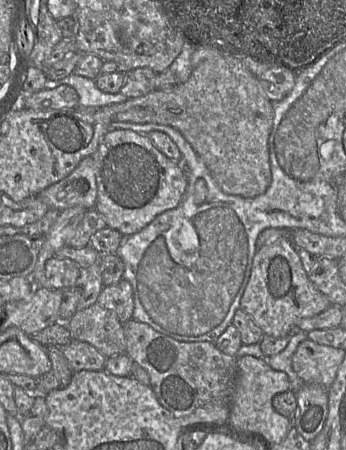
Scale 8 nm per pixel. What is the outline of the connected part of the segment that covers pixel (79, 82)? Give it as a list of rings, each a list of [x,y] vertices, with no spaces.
[[[71,74],[63,79],[60,80],[48,80],[45,81],[45,88],[44,89],[54,89],[60,85],[66,85],[74,88],[78,94],[79,97],[79,106],[76,109],[76,111],[80,112],[95,112],[95,110],[99,109],[99,107],[122,103],[126,101],[128,98],[121,93],[116,94],[108,94],[105,92],[102,92],[97,86],[94,80],[88,79],[83,76],[78,76],[75,74]]]

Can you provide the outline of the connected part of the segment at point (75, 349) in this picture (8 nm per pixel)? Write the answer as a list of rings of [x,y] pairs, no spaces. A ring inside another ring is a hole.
[[[73,339],[70,343],[60,347],[72,371],[104,370],[107,357],[87,342]]]

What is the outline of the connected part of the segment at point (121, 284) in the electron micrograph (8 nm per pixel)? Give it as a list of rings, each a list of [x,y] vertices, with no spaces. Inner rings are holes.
[[[122,278],[116,284],[104,286],[98,296],[97,303],[113,310],[121,323],[132,318],[134,311],[133,289],[129,281]]]

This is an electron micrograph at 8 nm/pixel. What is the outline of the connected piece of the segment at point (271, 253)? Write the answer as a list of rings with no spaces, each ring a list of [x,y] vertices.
[[[280,237],[257,249],[240,308],[264,334],[272,337],[290,335],[301,319],[313,317],[330,305],[328,298],[310,281],[298,255],[298,248],[290,237]]]

